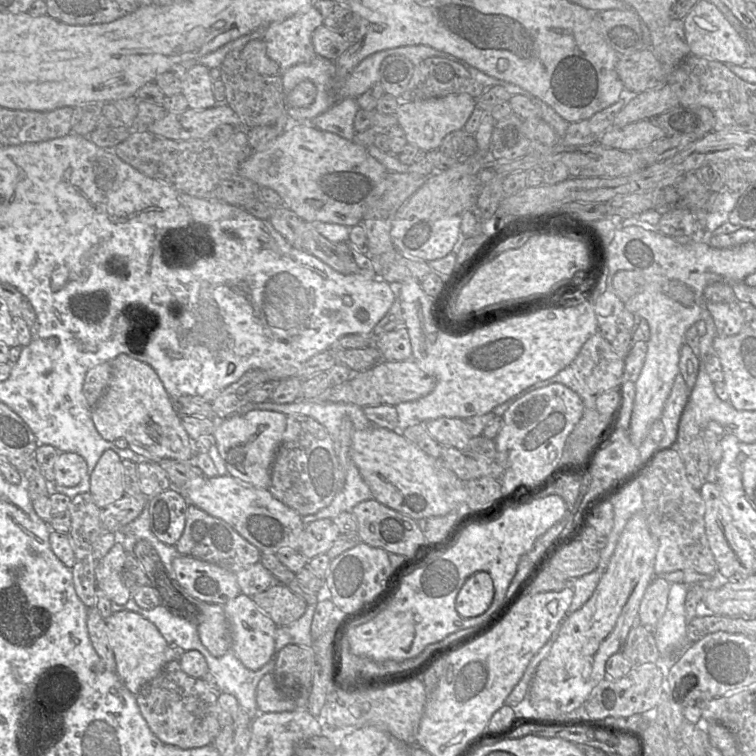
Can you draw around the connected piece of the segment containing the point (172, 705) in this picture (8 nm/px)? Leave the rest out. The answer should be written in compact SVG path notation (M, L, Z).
M176 660L168 661L160 673L135 695L139 710L153 734L161 742L182 749L200 748L212 744L221 729L218 721L217 697L218 694L202 679L187 675Z

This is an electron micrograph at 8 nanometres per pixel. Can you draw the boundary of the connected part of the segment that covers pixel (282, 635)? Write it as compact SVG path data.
M307 605L304 615L288 626L278 627L275 636L276 653L289 644L311 647L311 624L316 605Z

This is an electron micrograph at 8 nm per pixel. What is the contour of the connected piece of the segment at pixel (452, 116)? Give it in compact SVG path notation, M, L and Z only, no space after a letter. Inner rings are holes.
M451 94L421 101L401 102L395 115L398 125L405 132L407 142L423 152L429 152L438 150L447 134L462 130L475 108L476 100L470 95Z

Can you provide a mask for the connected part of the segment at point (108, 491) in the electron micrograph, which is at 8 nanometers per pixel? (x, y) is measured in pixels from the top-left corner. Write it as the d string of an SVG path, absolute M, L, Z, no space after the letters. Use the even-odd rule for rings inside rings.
M106 450L90 475L90 490L94 503L100 509L125 495L122 459L112 450Z

